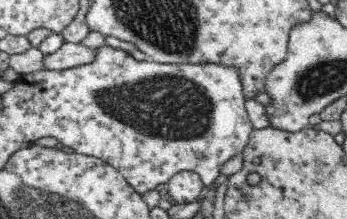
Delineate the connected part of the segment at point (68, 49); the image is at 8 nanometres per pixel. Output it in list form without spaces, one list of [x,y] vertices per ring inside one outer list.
[[[64,41],[64,43],[55,52],[43,54],[43,68],[47,70],[65,70],[73,68],[85,62],[91,62],[95,58],[95,49]]]

